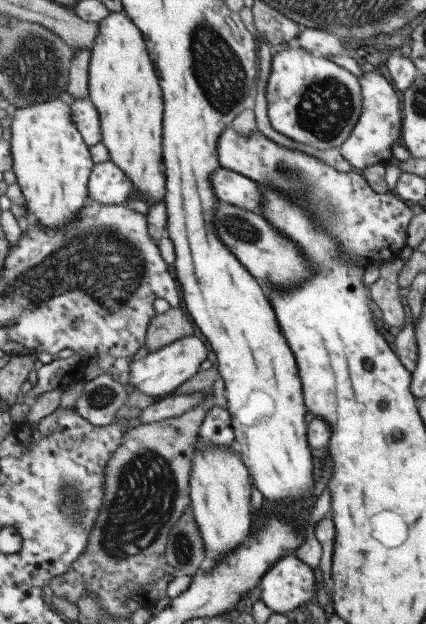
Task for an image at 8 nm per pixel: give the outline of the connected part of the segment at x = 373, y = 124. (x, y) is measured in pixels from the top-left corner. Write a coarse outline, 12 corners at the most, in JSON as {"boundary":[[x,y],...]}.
{"boundary":[[363,72],[361,111],[337,148],[362,172],[392,162],[400,142],[399,93]]}

